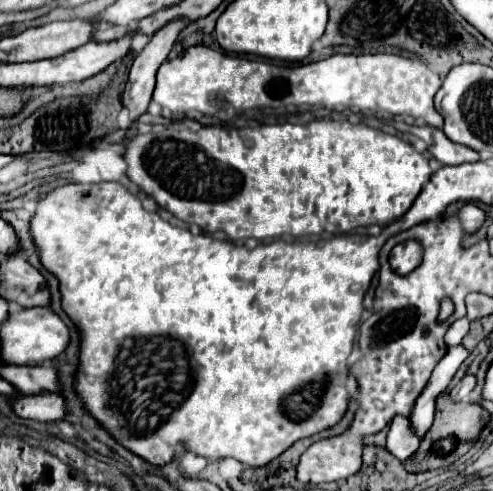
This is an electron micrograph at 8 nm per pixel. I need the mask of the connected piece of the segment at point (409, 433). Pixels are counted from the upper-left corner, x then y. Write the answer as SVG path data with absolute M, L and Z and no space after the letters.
M395 416L391 420L391 428L387 434L387 450L399 458L401 462L407 460L409 454L413 454L417 450L417 442L421 438L417 438L409 426L409 420L405 416Z

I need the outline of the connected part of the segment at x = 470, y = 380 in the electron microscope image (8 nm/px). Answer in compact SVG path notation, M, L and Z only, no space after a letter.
M465 376L465 378L449 392L449 396L451 396L453 402L463 402L463 400L467 400L467 394L469 394L473 388L475 388L475 376Z

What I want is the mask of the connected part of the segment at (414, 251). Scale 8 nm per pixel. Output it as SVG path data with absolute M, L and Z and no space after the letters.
M403 242L391 250L389 263L397 274L407 274L411 268L419 266L423 257L423 248L419 242Z

